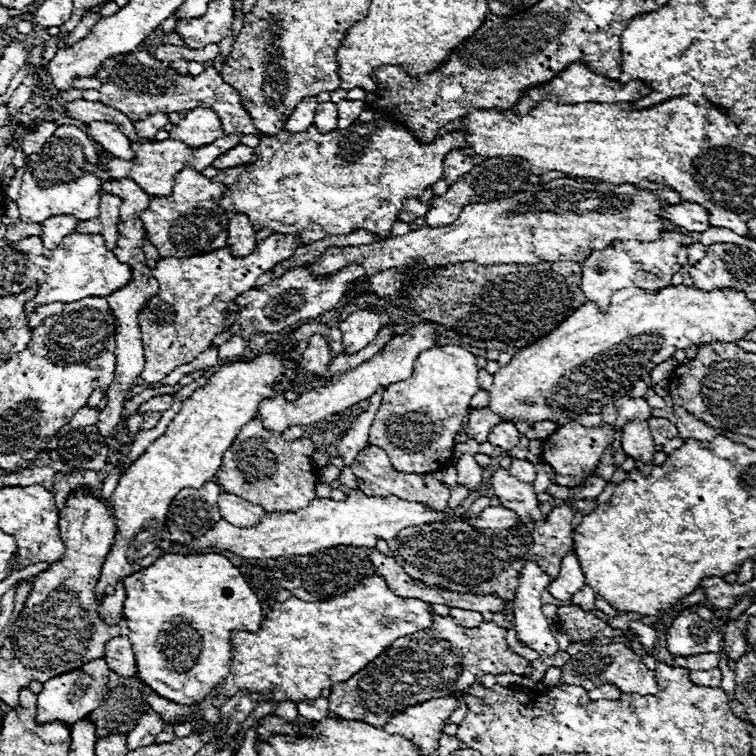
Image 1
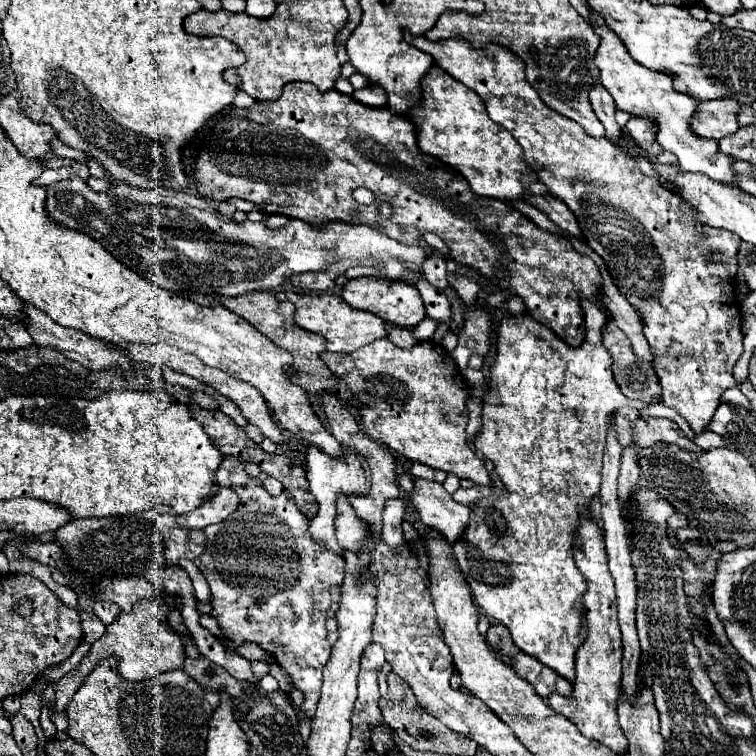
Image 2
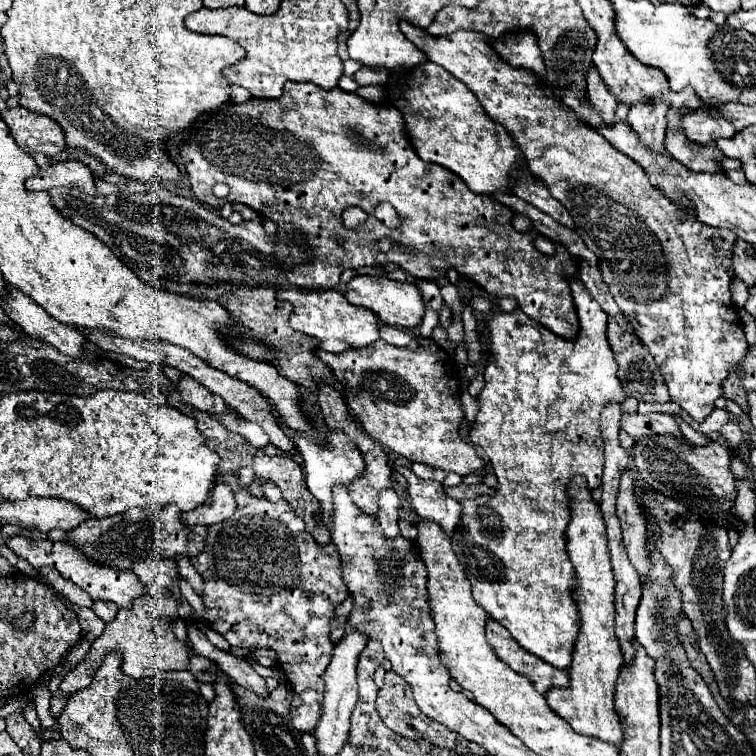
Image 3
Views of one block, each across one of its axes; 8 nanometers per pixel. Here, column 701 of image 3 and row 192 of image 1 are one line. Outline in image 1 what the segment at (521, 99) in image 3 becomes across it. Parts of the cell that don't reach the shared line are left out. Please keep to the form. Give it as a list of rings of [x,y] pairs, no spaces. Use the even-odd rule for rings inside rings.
[[[366,108],[358,122],[346,130],[334,130],[320,134],[314,126],[302,134],[278,132],[274,138],[260,138],[254,154],[262,162],[254,166],[234,166],[234,170],[218,170],[212,182],[222,182],[222,196],[218,206],[224,208],[226,216],[246,214],[254,222],[254,230],[270,228],[272,234],[298,234],[302,242],[310,244],[328,236],[346,236],[354,230],[366,230],[382,238],[390,238],[392,222],[406,198],[418,198],[426,188],[442,178],[444,156],[454,148],[466,148],[466,132],[444,134],[442,138],[420,144],[414,134],[388,120],[388,116]]]

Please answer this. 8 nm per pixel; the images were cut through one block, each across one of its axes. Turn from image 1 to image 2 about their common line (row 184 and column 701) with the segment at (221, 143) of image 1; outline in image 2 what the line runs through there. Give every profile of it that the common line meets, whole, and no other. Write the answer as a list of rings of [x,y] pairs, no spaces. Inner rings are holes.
[[[588,8],[588,12],[590,12],[590,24],[592,24],[594,32],[600,36],[600,46],[596,50],[594,62],[600,70],[602,86],[610,92],[618,110],[624,110],[624,112],[636,114],[636,116],[648,116],[650,120],[654,120],[658,124],[658,134],[656,134],[658,144],[678,158],[680,170],[708,174],[710,178],[714,178],[718,182],[734,186],[736,184],[734,170],[730,168],[734,160],[728,158],[726,154],[720,154],[716,140],[700,138],[700,136],[692,134],[692,130],[688,128],[690,118],[694,116],[700,100],[692,98],[690,94],[676,92],[672,88],[672,76],[668,72],[656,72],[656,70],[650,70],[646,66],[638,64],[628,54],[628,50],[620,42],[620,38],[616,38],[616,34],[612,34],[612,30],[606,26],[606,22],[592,8]]]

